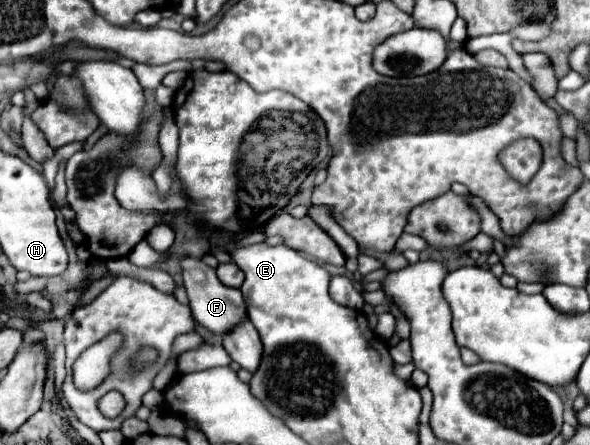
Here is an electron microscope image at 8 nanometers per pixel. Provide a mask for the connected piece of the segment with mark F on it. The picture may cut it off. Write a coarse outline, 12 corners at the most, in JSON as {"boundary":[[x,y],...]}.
{"boundary":[[181,256],[193,318],[227,334],[245,318],[239,288],[201,258]]}

